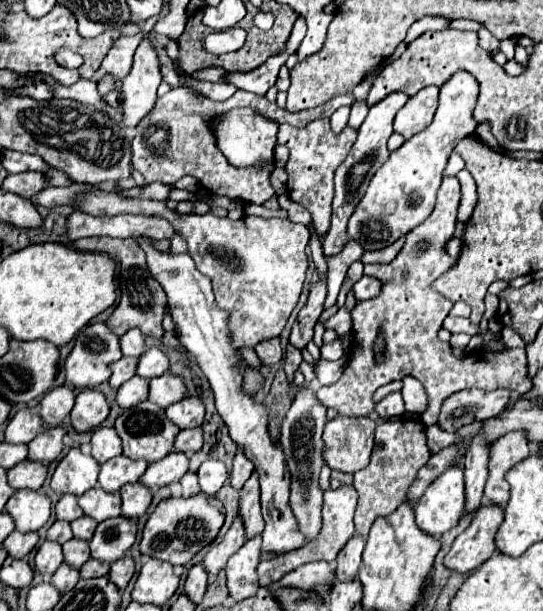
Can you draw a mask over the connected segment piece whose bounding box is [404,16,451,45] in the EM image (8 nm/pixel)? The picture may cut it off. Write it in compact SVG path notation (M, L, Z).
M424 17L421 20L416 21L416 23L414 23L414 25L408 29L408 35L406 35L404 43L406 43L406 45L408 45L408 43L412 43L416 37L420 37L420 35L422 35L422 33L426 33L426 31L443 30L444 28L448 27L450 22L451 20L444 17Z

